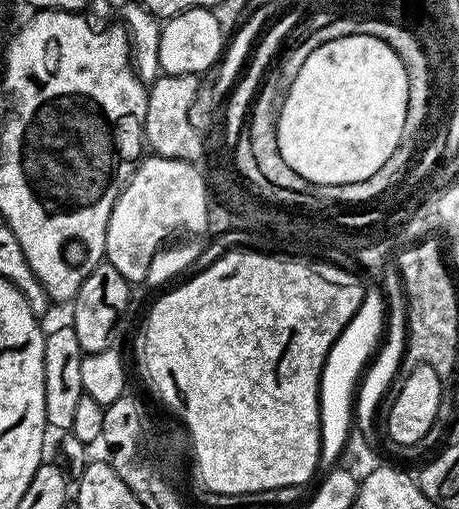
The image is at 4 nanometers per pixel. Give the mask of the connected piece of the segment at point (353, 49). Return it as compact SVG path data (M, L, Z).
M335 38L297 72L277 113L279 154L295 174L312 184L364 185L388 162L401 141L407 118L407 70L379 38Z

